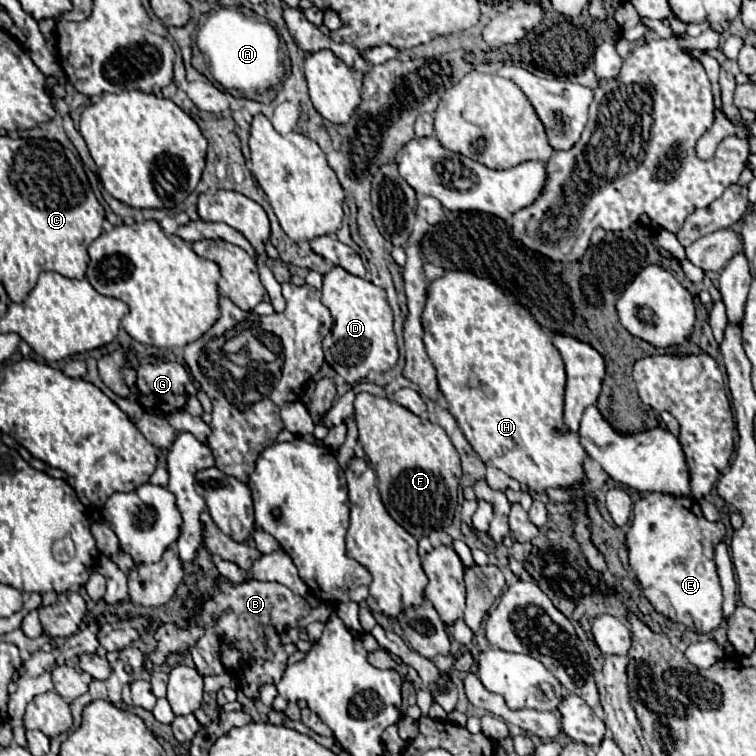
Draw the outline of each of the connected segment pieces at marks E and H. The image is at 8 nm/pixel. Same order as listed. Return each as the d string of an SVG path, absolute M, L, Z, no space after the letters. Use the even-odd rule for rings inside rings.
M646 494L634 504L634 522L626 536L630 566L646 598L660 614L704 634L722 622L722 588L716 574L714 546L724 534L724 524L708 522L694 500L670 494ZM682 504L690 504L690 508Z
M446 272L442 278L430 282L430 286L428 286L428 300L426 300L426 308L422 314L422 324L424 324L424 346L426 346L426 352L428 352L434 368L436 368L438 386L448 400L448 410L456 418L466 440L470 442L474 452L482 458L482 462L486 466L494 466L494 468L502 470L504 474L508 474L510 478L518 480L520 484L528 486L534 492L544 492L546 488L564 488L566 490L570 486L582 484L582 480L586 478L584 460L588 454L582 448L578 434L570 432L564 424L564 386L566 386L564 362L562 362L558 348L552 344L550 334L546 334L538 326L538 322L532 318L532 314L516 298L512 298L512 296L508 298L502 292L502 288L498 284L494 284L492 280L478 278L476 274L470 274L470 272Z

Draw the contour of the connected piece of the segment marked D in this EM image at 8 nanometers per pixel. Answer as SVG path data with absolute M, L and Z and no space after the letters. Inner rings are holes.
M334 266L324 274L322 304L332 312L334 330L324 338L326 362L348 382L356 384L370 370L386 372L398 362L398 346L392 330L392 310L386 292L372 282Z

